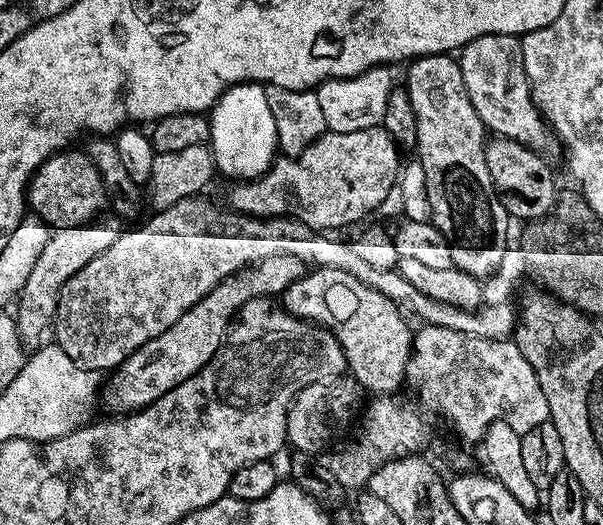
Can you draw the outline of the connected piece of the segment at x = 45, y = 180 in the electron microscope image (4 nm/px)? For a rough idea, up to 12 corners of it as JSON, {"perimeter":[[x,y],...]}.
{"perimeter":[[88,152],[54,153],[33,172],[28,208],[54,230],[107,205]]}

